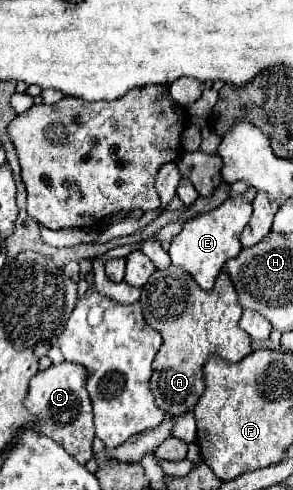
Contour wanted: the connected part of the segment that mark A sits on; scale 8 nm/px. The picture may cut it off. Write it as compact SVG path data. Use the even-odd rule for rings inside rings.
M181 268L155 270L141 290L141 306L145 322L163 336L163 346L153 360L151 390L157 406L169 416L179 416L195 408L205 390L203 366L209 356L239 362L251 354L251 338L239 328L243 308L227 272L217 276L211 290L201 290L193 276Z

